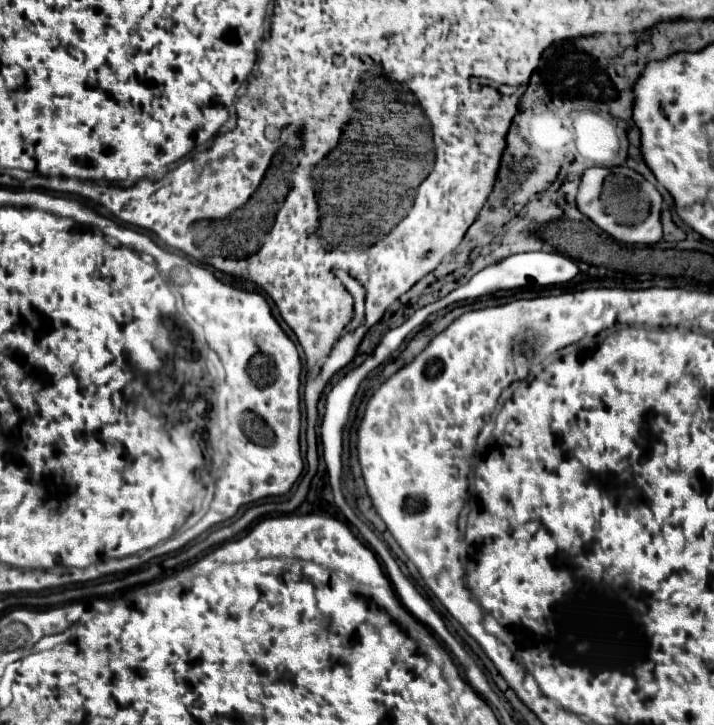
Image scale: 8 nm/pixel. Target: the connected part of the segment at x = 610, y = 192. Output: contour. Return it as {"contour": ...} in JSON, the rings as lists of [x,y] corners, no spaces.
{"contour":[[[627,165],[619,167],[591,167],[585,171],[579,193],[577,207],[583,215],[587,215],[599,229],[617,239],[619,243],[643,243],[651,245],[661,241],[661,193],[637,171]]]}

